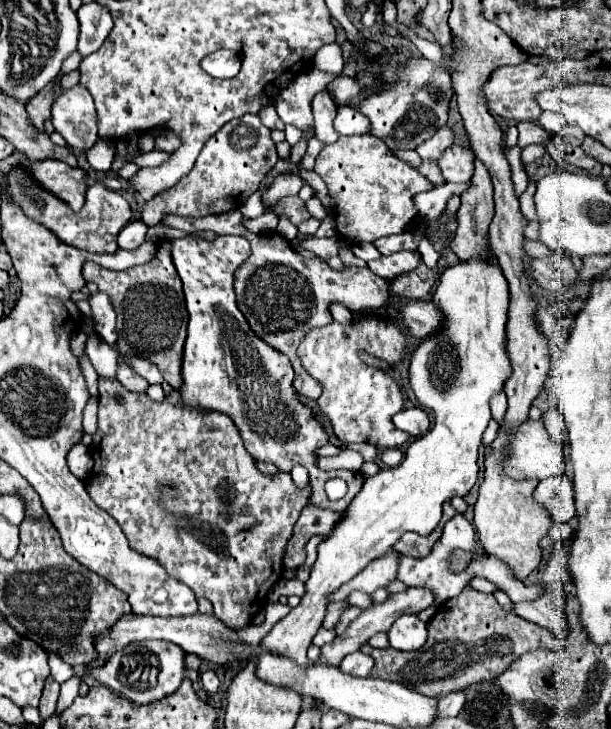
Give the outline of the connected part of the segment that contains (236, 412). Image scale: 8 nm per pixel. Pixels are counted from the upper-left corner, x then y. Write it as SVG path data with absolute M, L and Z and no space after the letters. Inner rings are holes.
M184 236L170 244L172 262L182 278L188 308L188 338L182 362L184 384L180 388L182 402L192 408L228 414L238 426L244 446L254 460L272 462L284 472L302 464L310 472L310 504L330 510L346 510L362 488L362 474L350 470L324 472L316 468L314 450L328 442L328 432L322 422L314 418L312 410L300 402L298 394L294 394L294 388L290 386L294 378L290 360L284 354L270 350L260 338L254 338L250 326L246 326L246 318L242 318L236 306L232 290L234 270L250 256L248 240L244 236L216 236L214 240ZM328 478L342 478L348 484L344 498L336 502L328 500L324 492Z

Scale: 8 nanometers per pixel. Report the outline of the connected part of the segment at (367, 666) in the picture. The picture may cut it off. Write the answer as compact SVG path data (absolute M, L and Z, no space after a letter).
M358 650L356 654L348 654L348 656L342 660L340 670L342 670L344 674L356 676L356 678L366 678L366 676L370 674L372 666L374 666L374 660L372 660L368 654L364 654L364 652Z

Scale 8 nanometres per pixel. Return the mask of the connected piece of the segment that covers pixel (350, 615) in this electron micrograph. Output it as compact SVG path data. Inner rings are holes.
M348 606L348 608L344 610L344 614L340 616L340 620L338 620L336 628L346 628L354 618L358 618L358 616L360 616L360 612L362 612L362 610L358 610L358 608L354 608L354 606Z

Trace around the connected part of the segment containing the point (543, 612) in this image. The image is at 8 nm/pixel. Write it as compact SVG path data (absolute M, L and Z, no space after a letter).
M546 584L546 592L540 600L514 604L514 612L520 618L534 622L536 626L542 626L544 630L552 632L562 642L570 634L568 618L564 614L564 586Z

